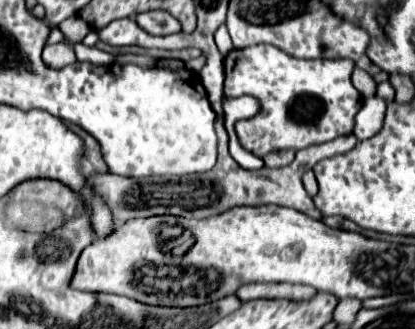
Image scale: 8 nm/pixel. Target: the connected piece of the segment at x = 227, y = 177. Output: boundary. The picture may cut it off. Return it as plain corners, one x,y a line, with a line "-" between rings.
221,118
215,120
215,132
217,132
215,170
189,174
189,176
145,176
145,178
125,178
111,172
95,172
89,176
89,188
93,188
93,192
99,192
99,196
105,198
105,204
109,204
113,212
115,224
123,224
125,220
131,220
131,218
161,216
161,214
173,214
173,216
185,216
185,218
207,218
207,216
221,214
233,206
261,206
261,204
291,206
311,218
321,218
313,200
307,198
305,194
301,176
303,172
311,170
319,160
331,158
335,154
343,154
357,144
357,138
353,134
347,134
347,136
335,138
333,142
303,148
301,152
297,152
293,164
285,168
265,166
261,170
245,170
231,158
227,150
227,132
223,128

